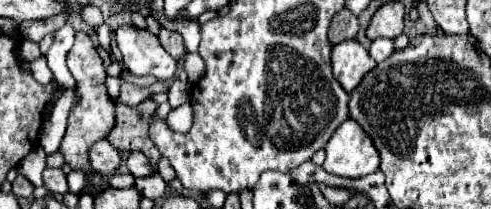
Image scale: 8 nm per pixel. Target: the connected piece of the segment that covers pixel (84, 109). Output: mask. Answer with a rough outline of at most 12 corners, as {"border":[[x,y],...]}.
{"border":[[76,34],[68,68],[80,100],[60,152],[74,170],[94,172],[88,148],[114,128],[106,68],[92,40]]}

